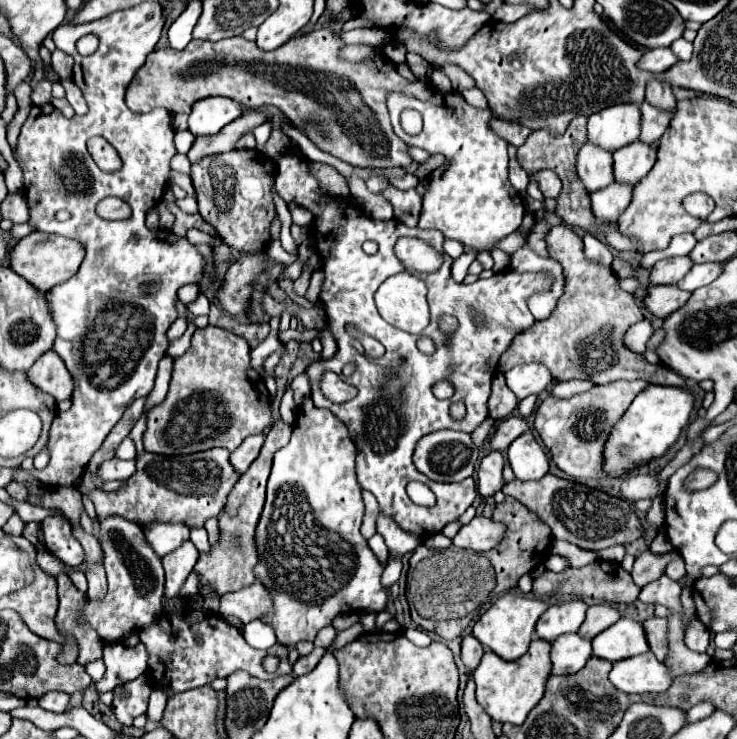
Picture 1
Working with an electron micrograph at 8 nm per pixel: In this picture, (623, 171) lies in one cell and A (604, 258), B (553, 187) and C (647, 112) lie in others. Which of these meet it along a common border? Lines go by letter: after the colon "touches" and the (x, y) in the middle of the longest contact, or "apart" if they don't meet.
A: apart
B: apart
C: touches (646, 143)

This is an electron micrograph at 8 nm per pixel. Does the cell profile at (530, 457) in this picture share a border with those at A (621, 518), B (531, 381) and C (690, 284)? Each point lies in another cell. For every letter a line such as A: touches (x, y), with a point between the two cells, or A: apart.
A: touches (531, 480)
B: apart
C: apart

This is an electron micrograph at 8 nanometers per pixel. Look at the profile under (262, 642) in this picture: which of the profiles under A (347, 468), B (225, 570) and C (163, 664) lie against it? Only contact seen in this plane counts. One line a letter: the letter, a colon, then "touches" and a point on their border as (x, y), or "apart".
A: touches (269, 627)
B: apart
C: touches (253, 646)

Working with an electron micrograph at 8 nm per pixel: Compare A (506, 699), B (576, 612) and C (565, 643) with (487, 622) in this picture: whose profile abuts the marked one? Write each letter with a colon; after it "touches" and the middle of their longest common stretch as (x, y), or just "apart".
A: touches (509, 660)
B: touches (538, 619)
C: apart

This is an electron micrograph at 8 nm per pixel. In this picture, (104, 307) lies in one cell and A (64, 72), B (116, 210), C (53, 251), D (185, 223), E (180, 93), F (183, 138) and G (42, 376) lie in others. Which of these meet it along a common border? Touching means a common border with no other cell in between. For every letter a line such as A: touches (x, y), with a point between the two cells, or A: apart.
A: touches (67, 54)
B: touches (114, 219)
C: touches (68, 238)
D: touches (178, 235)
E: touches (127, 89)
F: touches (174, 143)
G: touches (67, 369)

